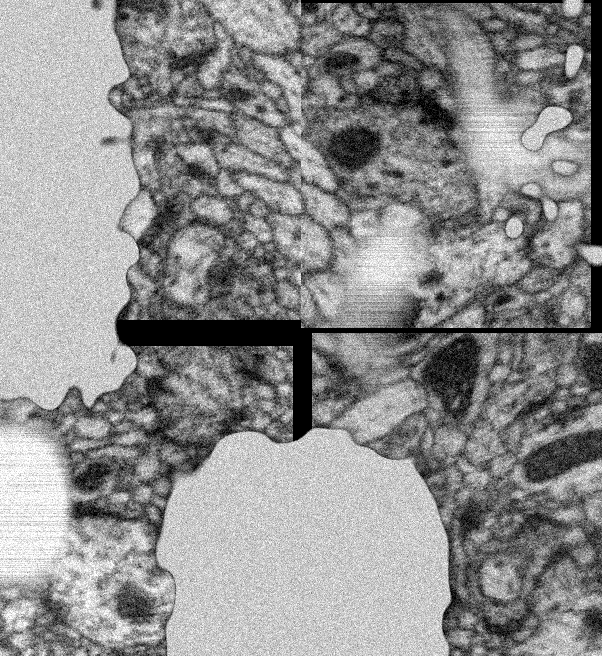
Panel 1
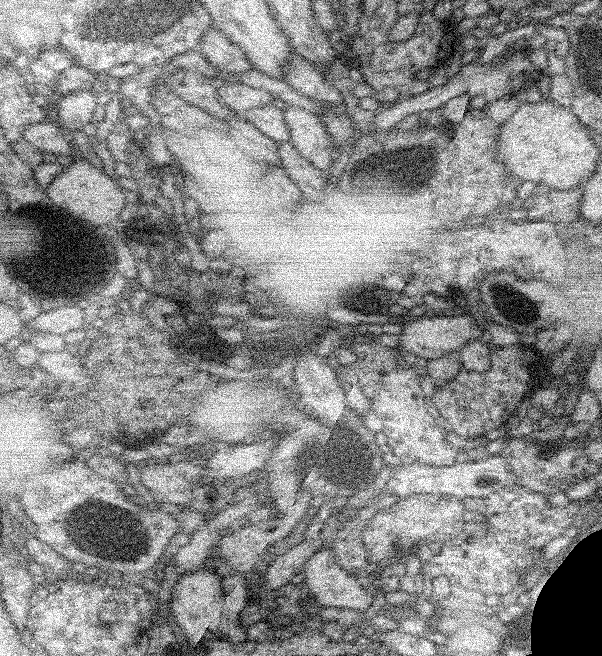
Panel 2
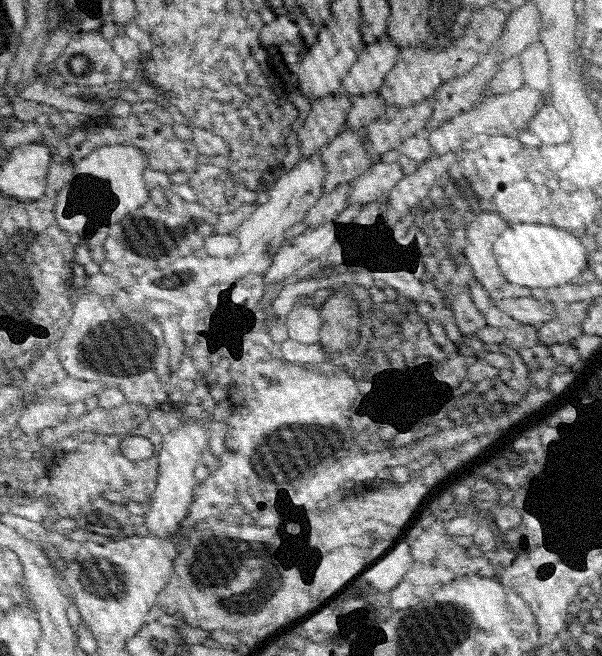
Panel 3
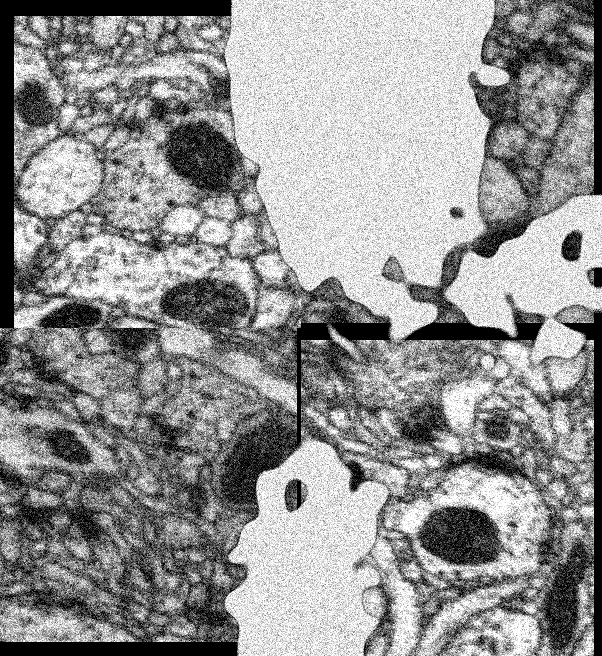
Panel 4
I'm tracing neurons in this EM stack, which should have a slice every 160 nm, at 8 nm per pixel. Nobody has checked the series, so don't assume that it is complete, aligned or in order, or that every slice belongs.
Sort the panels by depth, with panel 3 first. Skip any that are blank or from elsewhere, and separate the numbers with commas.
3, 2, 4, 1

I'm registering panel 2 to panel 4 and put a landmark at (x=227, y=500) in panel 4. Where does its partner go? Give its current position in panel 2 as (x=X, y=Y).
(x=371, y=487)

